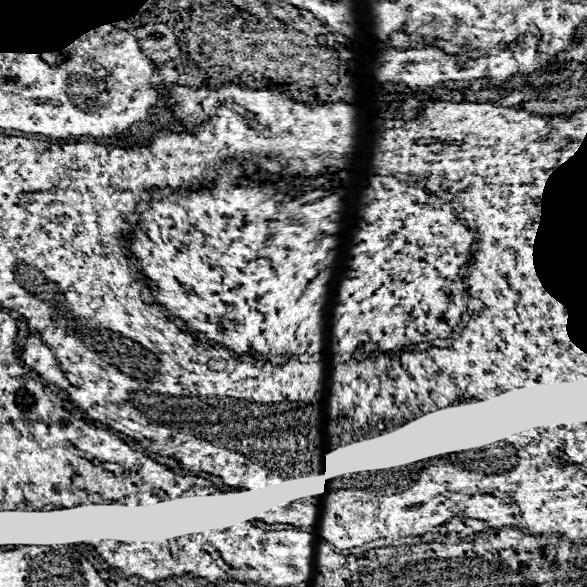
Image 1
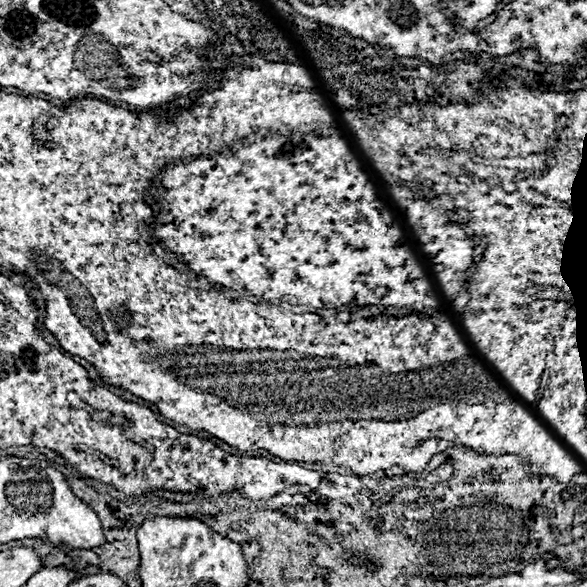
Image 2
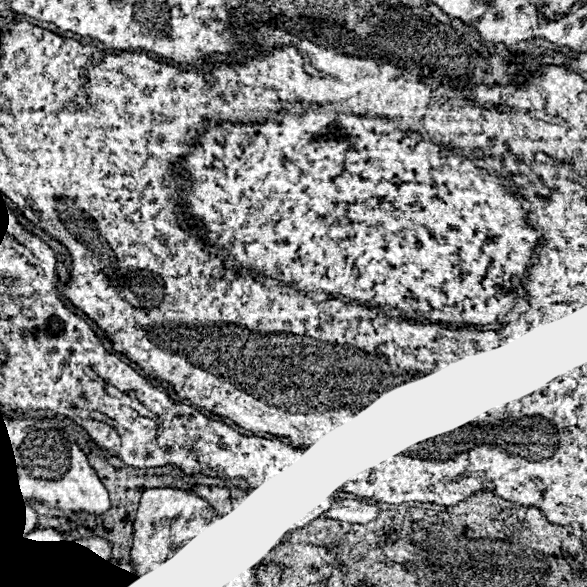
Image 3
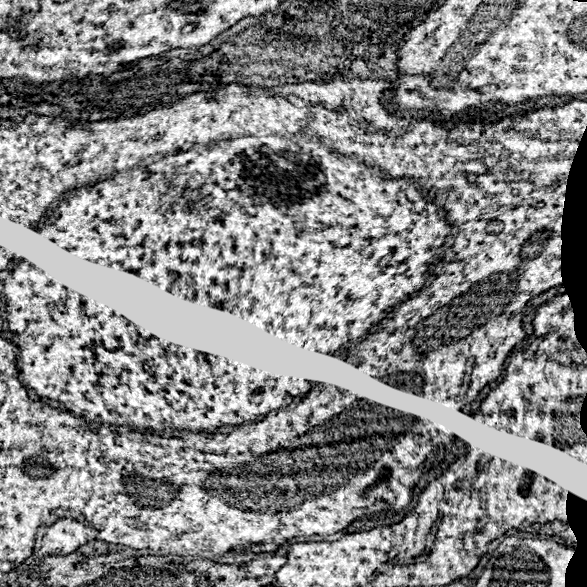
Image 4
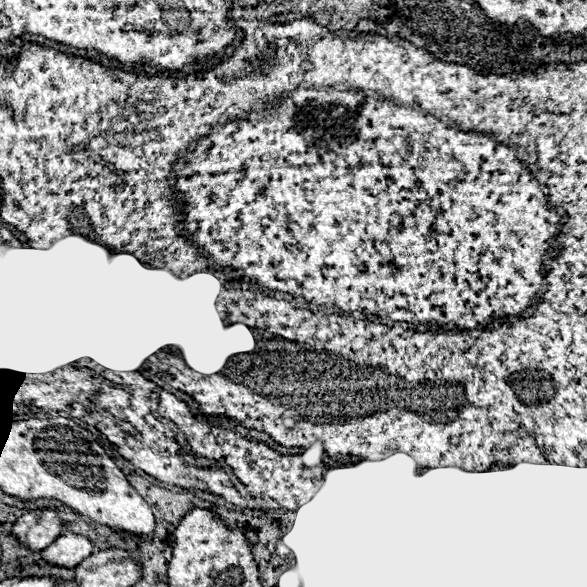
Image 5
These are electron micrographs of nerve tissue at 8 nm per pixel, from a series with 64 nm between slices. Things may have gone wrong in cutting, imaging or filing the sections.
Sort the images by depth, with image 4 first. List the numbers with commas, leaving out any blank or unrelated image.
4, 5, 1, 3, 2

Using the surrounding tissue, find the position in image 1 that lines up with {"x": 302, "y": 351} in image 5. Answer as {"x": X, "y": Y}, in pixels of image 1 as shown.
{"x": 274, "y": 413}

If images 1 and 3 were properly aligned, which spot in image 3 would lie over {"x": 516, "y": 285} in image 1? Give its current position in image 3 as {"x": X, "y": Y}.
{"x": 582, "y": 288}

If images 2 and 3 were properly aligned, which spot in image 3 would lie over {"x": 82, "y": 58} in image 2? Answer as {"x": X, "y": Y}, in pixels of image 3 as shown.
{"x": 140, "y": 13}

